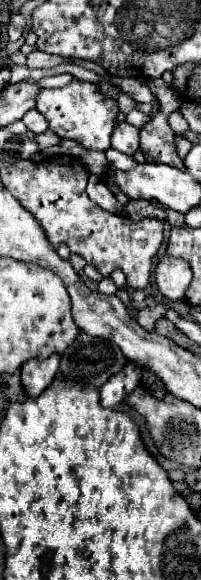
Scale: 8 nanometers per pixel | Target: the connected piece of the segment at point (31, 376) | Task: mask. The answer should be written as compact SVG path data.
M60 353L48 359L30 359L22 367L22 385L28 395L40 395L54 379L60 367Z

